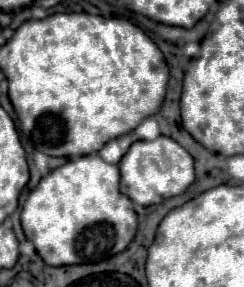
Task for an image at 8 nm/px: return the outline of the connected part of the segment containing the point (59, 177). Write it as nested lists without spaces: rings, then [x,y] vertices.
[[[84,155],[66,165],[50,171],[40,179],[38,187],[28,195],[22,207],[22,229],[26,237],[34,243],[38,255],[44,263],[52,267],[74,265],[74,263],[98,263],[114,253],[120,253],[128,247],[136,233],[136,213],[134,203],[120,193],[120,169],[118,165],[106,163],[100,155]]]

